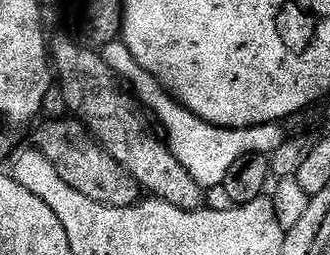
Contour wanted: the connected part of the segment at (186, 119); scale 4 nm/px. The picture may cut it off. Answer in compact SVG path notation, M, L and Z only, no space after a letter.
M139 71L136 74L136 90L134 89L134 92L141 98L144 106L150 107L152 105L155 108L154 120L160 126L163 124L167 128L165 137L174 148L175 158L187 168L189 175L193 175L193 179L197 179L197 183L206 190L206 208L213 211L234 209L235 204L232 197L228 196L228 192L222 185L230 167L247 154L269 155L273 151L277 151L277 147L281 147L281 143L285 140L284 130L275 123L254 125L248 129L226 129L225 127L217 127L213 123L205 123L205 119L193 115L193 111L189 111L184 105L180 105L150 73Z

